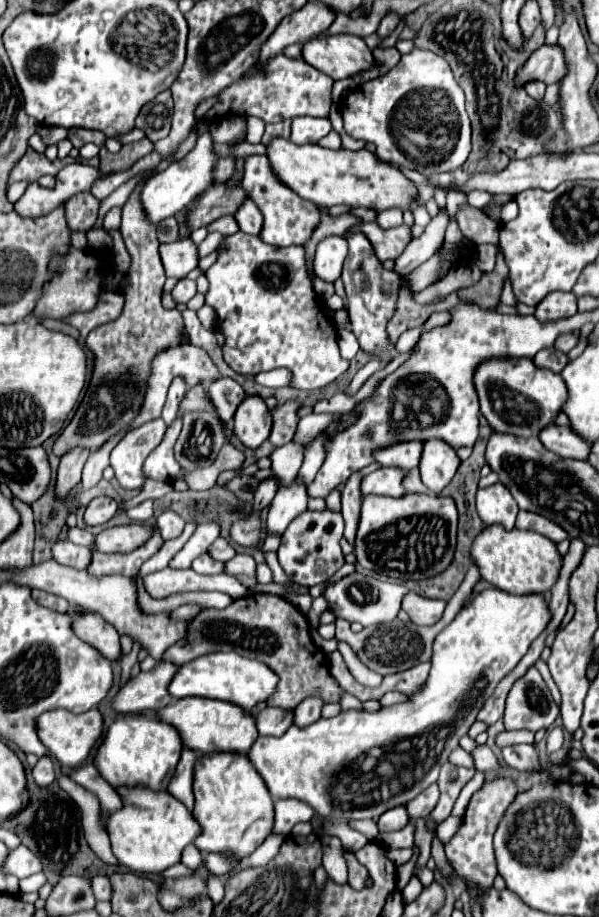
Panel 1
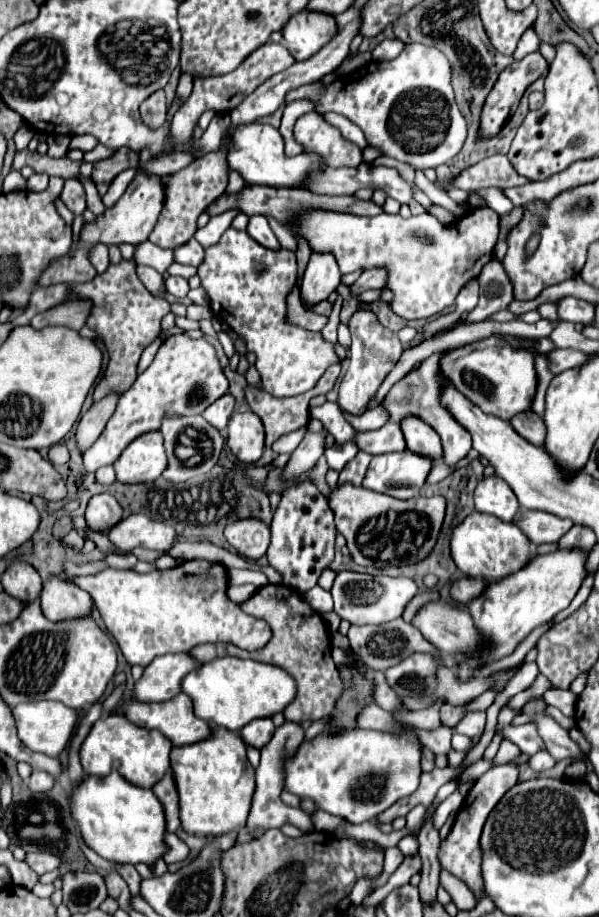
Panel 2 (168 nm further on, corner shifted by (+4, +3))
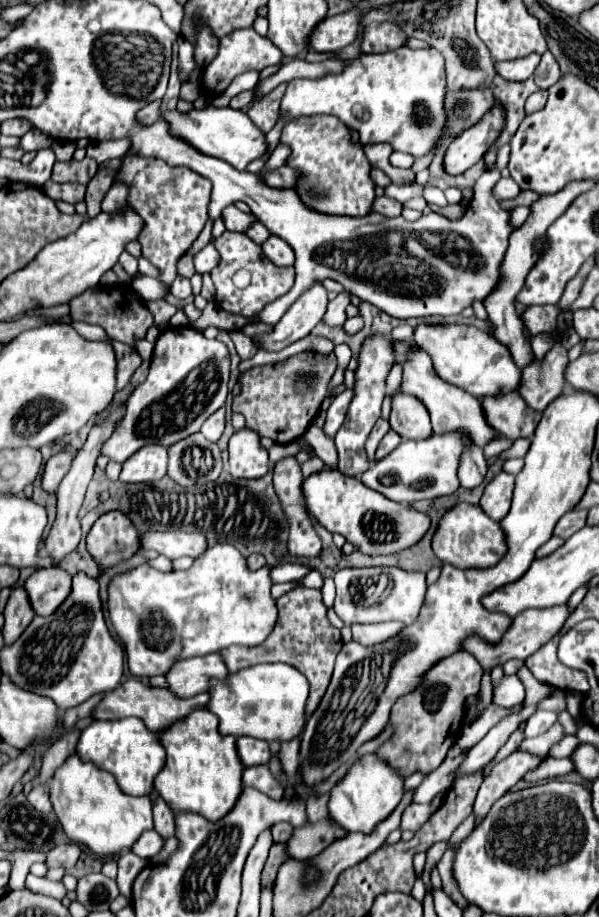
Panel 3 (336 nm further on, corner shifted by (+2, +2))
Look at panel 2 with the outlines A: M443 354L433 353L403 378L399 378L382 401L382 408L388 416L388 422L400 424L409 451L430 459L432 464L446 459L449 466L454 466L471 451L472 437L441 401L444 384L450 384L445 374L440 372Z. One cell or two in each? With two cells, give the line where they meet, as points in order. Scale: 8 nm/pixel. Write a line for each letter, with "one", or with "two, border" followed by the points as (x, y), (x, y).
A: two, border (400, 423), (406, 415), (414, 415), (426, 422), (438, 435), (446, 458)

